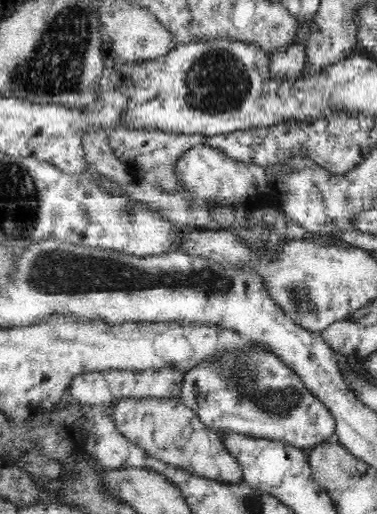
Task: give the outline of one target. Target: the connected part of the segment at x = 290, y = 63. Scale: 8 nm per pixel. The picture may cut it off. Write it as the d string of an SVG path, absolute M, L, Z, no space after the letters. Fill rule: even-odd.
M291 44L287 48L275 51L271 56L271 74L279 76L282 81L293 81L300 77L305 69L305 47L301 44Z

